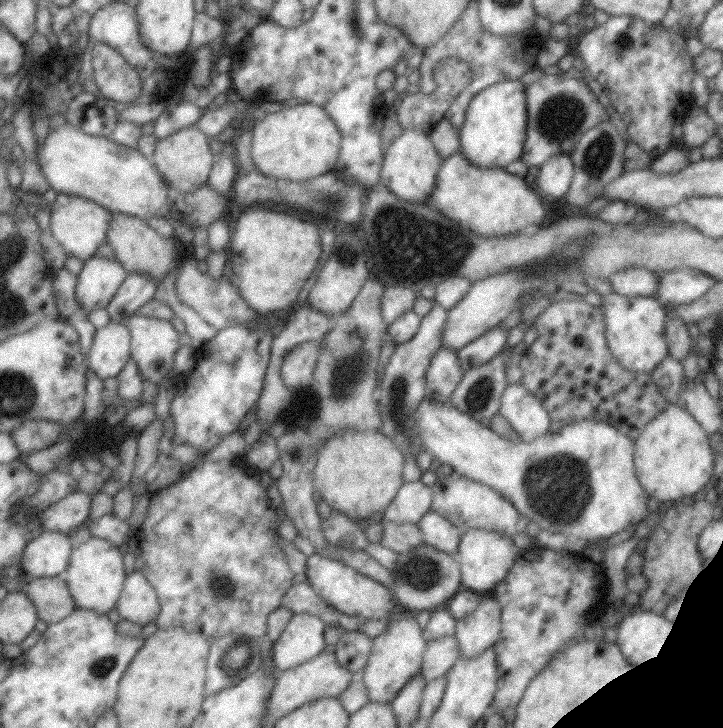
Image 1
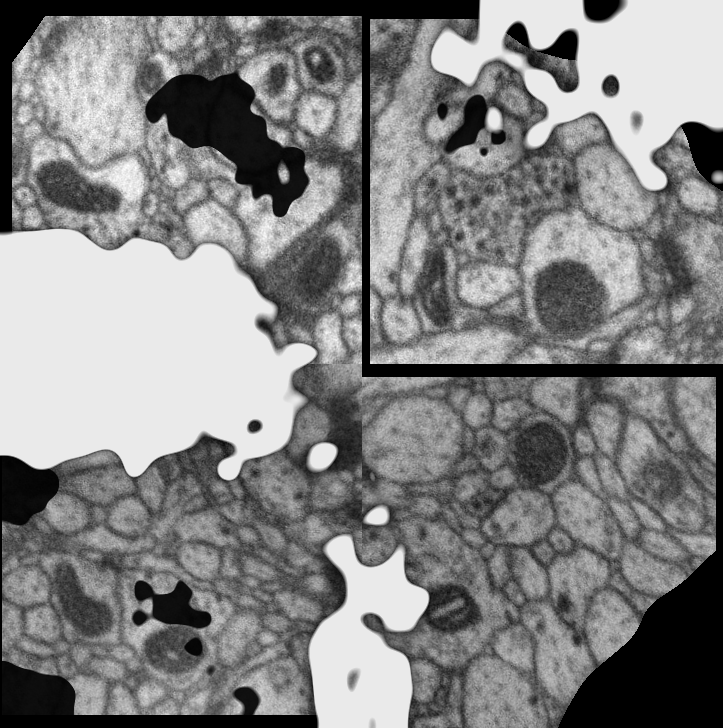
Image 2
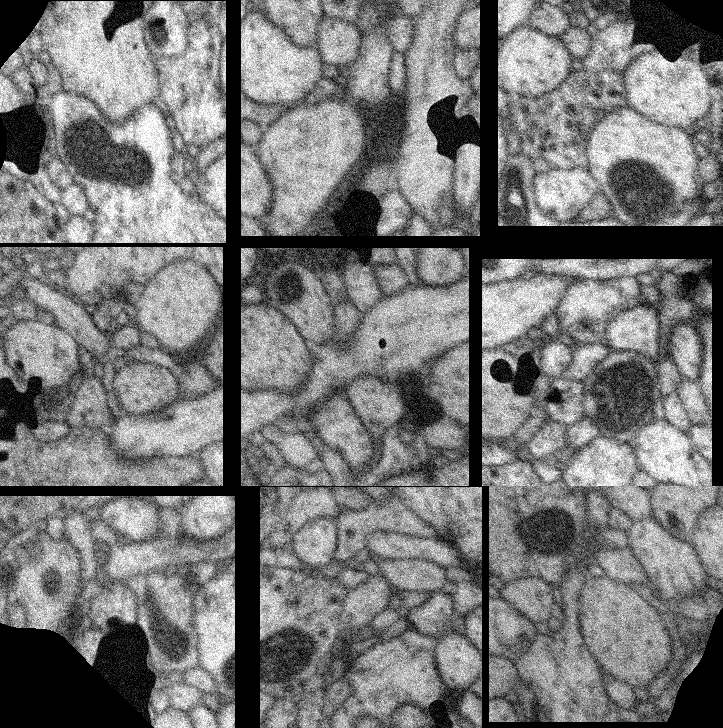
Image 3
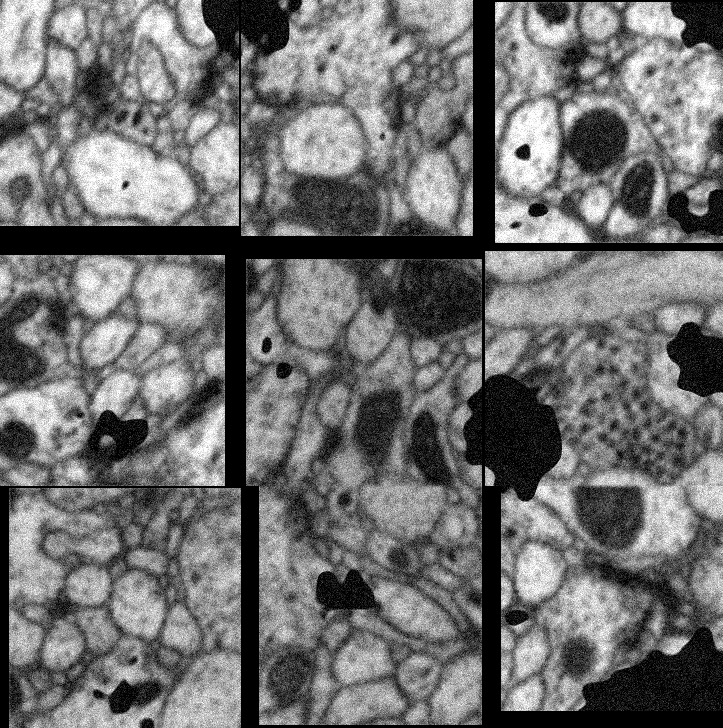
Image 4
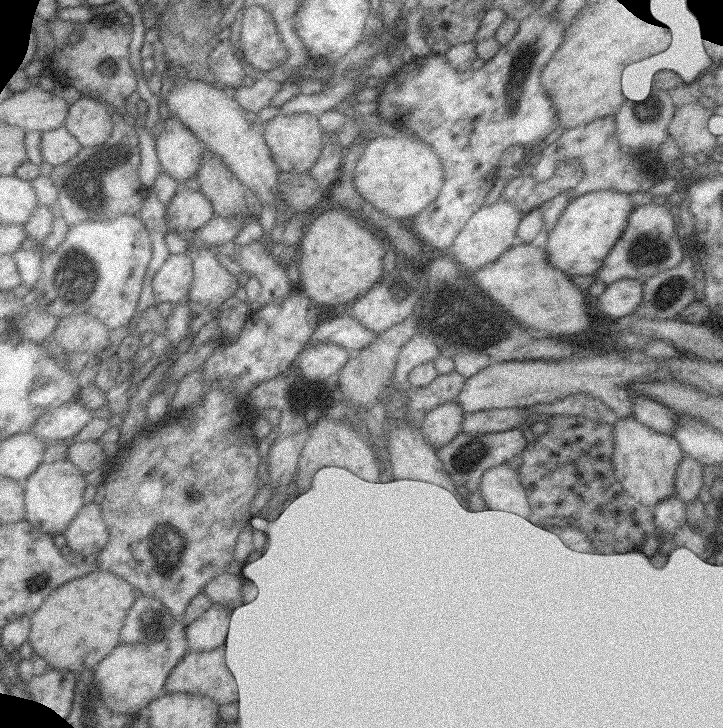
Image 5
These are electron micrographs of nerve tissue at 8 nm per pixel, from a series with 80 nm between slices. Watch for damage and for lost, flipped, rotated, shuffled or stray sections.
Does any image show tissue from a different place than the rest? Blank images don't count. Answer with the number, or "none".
none

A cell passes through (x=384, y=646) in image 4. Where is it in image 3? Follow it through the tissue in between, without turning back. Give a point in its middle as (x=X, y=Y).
(x=625, y=495)

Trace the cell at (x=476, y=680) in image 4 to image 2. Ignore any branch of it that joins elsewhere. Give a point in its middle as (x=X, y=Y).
(x=582, y=514)

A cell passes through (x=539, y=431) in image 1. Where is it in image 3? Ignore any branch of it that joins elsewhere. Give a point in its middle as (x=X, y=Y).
(x=562, y=194)

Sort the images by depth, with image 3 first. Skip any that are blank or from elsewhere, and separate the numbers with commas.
3, 2, 5, 1, 4

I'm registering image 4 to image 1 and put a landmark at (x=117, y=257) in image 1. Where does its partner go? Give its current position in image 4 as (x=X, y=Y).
(x=133, y=306)

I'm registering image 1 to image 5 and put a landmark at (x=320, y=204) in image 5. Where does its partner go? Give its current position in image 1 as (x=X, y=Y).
(x=230, y=205)

